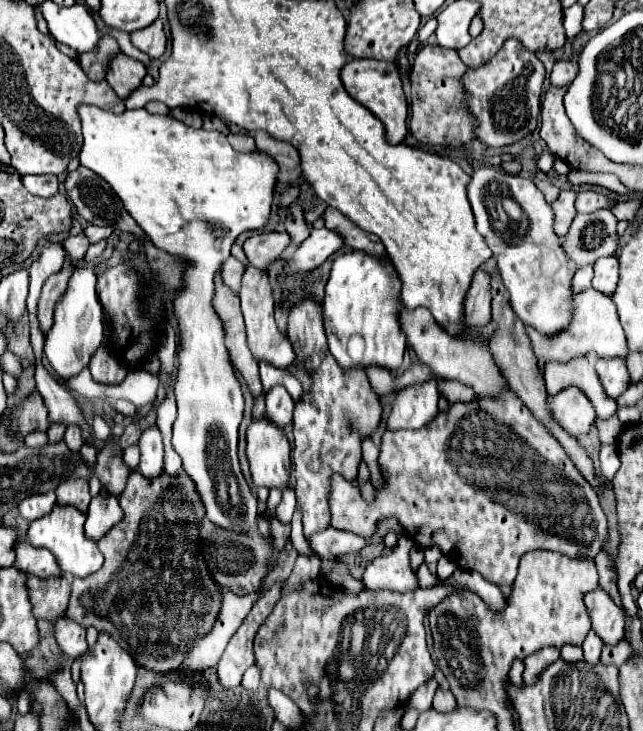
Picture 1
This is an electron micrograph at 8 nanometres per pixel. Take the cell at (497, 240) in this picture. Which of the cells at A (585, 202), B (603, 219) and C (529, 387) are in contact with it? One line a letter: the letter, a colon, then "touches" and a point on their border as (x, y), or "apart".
A: apart
B: touches (566, 254)
C: touches (507, 292)

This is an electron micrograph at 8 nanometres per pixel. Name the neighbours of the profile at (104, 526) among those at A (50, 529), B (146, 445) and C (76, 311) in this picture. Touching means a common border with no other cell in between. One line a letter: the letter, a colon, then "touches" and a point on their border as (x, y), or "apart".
A: touches (84, 532)
B: apart
C: apart

